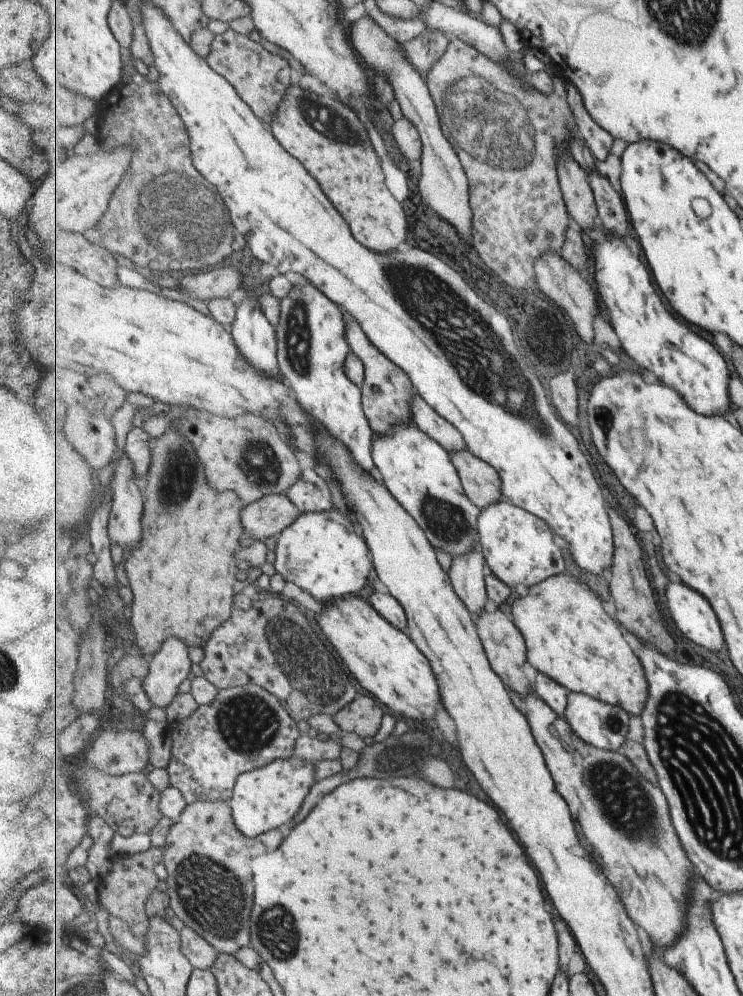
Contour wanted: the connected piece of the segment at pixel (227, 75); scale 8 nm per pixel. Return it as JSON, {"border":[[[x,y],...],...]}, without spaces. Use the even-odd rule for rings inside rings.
{"border":[[[228,29],[224,34],[215,35],[212,53],[206,62],[237,90],[261,121],[272,125],[293,84],[291,66],[283,56],[267,50],[263,44],[247,35]]]}

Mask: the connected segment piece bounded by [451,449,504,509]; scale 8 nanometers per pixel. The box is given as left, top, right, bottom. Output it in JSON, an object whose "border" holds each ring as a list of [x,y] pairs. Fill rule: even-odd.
{"border":[[[467,449],[454,451],[451,456],[473,504],[484,509],[504,499],[499,474],[487,462]]]}

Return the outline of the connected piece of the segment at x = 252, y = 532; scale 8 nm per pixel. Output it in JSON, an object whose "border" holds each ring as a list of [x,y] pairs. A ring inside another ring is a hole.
{"border":[[[273,494],[245,506],[241,522],[249,542],[264,541],[292,526],[303,514],[287,495]]]}

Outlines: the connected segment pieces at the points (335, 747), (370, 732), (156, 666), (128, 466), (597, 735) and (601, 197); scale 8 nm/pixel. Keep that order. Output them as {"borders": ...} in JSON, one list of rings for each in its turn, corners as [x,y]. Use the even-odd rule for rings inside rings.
{"borders":[[[[304,733],[296,742],[296,749],[292,760],[301,762],[319,762],[320,760],[335,760],[341,758],[342,742],[335,742],[331,738],[321,740]]],[[[358,695],[357,700],[334,714],[333,720],[344,732],[357,732],[359,736],[377,736],[383,726],[383,710],[371,696]]],[[[170,637],[161,648],[161,651],[152,656],[150,662],[150,674],[144,679],[144,690],[154,707],[163,709],[171,704],[179,692],[181,682],[191,672],[191,658],[189,658],[188,646],[176,637]]],[[[124,450],[111,480],[113,504],[107,532],[110,543],[119,547],[135,549],[143,539],[143,498],[135,482],[133,464]]],[[[570,691],[568,698],[568,707],[565,716],[573,730],[586,742],[600,749],[610,751],[620,750],[627,741],[629,734],[629,720],[631,715],[623,708],[609,706],[606,702],[601,702],[597,698],[585,693],[576,693]]],[[[593,171],[588,175],[602,225],[605,230],[624,239],[630,231],[631,222],[622,194],[617,192],[613,184],[606,180],[599,171]]]]}

